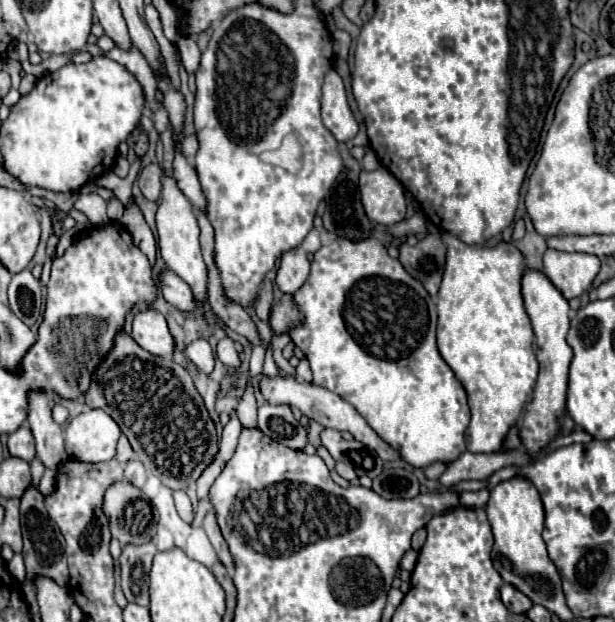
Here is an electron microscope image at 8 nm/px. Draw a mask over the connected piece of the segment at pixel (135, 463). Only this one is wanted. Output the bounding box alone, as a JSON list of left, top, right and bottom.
[125,459,147,487]

